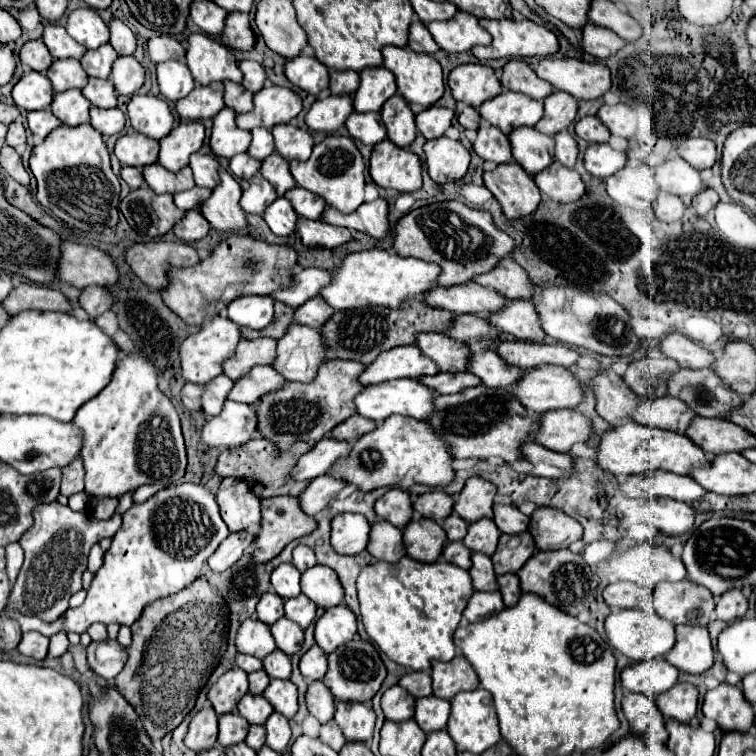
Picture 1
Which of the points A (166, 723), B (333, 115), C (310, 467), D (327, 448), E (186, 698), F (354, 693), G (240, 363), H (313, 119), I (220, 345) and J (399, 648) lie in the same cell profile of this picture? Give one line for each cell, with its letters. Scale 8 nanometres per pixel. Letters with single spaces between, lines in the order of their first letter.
A E
B H
C D
F
G
I
J

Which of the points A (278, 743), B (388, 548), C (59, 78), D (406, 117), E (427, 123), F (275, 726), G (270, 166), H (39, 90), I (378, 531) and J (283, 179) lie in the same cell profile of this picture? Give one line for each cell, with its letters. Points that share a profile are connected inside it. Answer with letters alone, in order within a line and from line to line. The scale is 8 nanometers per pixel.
A F
B I
C
D
E
G J
H

